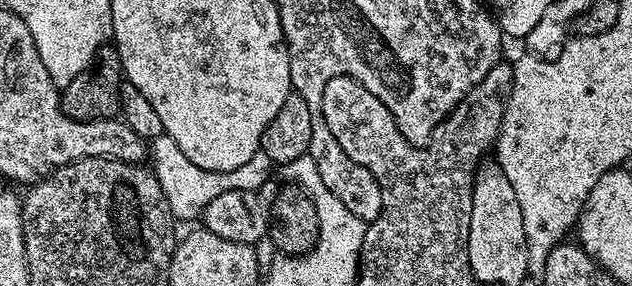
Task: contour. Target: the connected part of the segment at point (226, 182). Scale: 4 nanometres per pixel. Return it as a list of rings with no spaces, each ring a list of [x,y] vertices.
[[[178,146],[173,150],[165,150],[165,170],[158,170],[156,175],[163,188],[164,195],[167,196],[168,206],[171,208],[176,219],[187,220],[193,214],[193,206],[203,208],[228,190],[252,190],[258,191],[268,183],[268,178],[273,163],[266,153],[257,151],[251,161],[241,164],[239,168],[232,169],[231,172],[217,173],[209,169],[199,168],[187,160],[187,156],[179,155]]]

